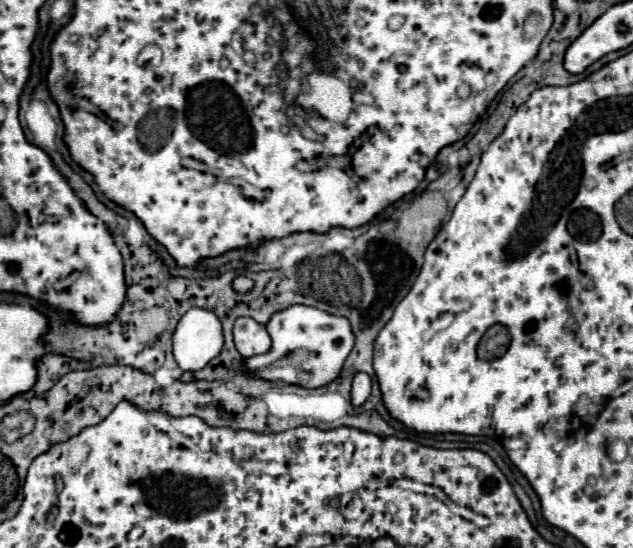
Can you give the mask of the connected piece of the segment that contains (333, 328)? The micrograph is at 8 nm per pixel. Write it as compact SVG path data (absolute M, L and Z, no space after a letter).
M295 304L275 312L267 322L273 348L267 354L243 360L243 370L263 380L283 380L305 388L321 388L333 382L341 372L341 334L351 334L349 320L323 310Z

